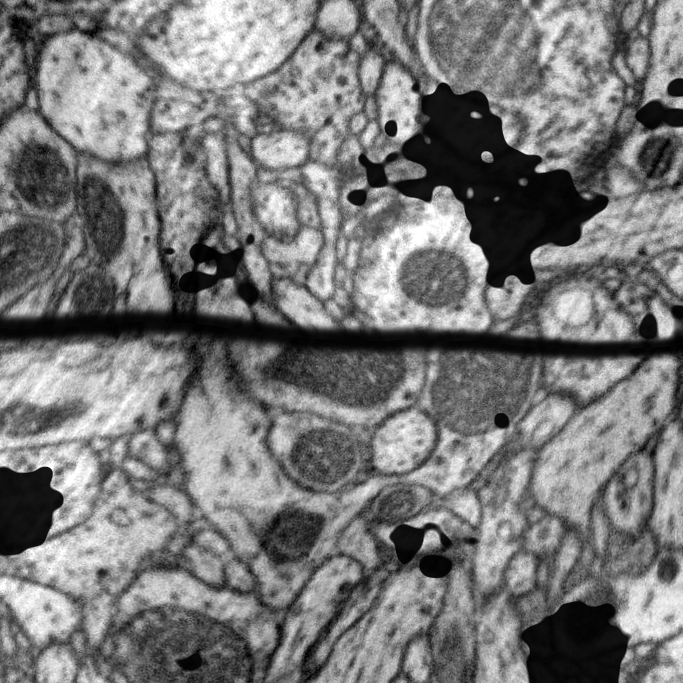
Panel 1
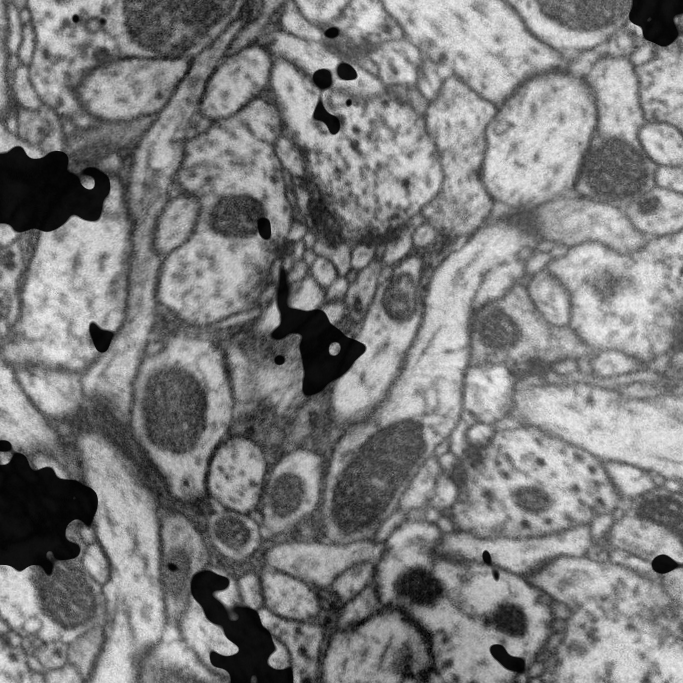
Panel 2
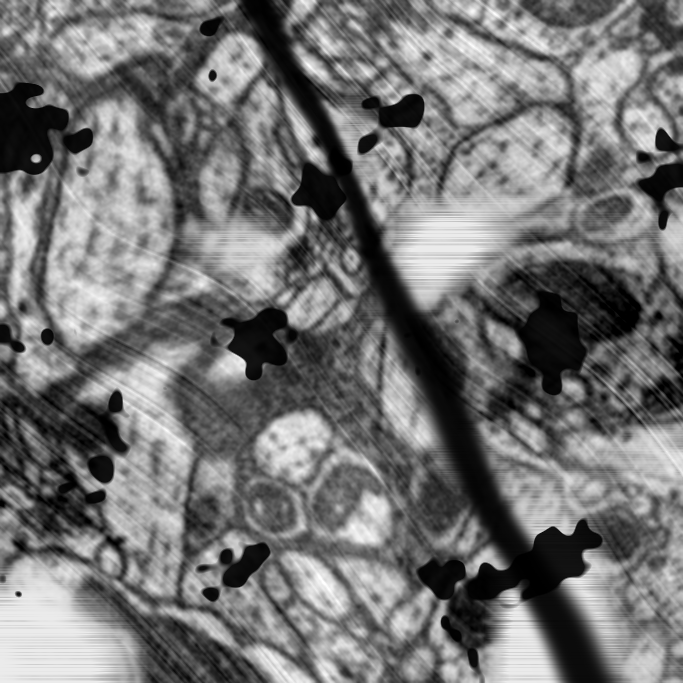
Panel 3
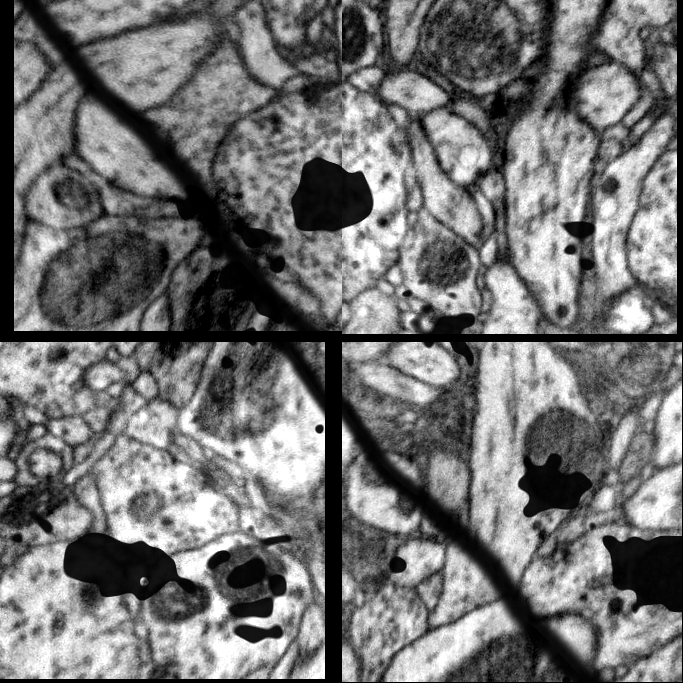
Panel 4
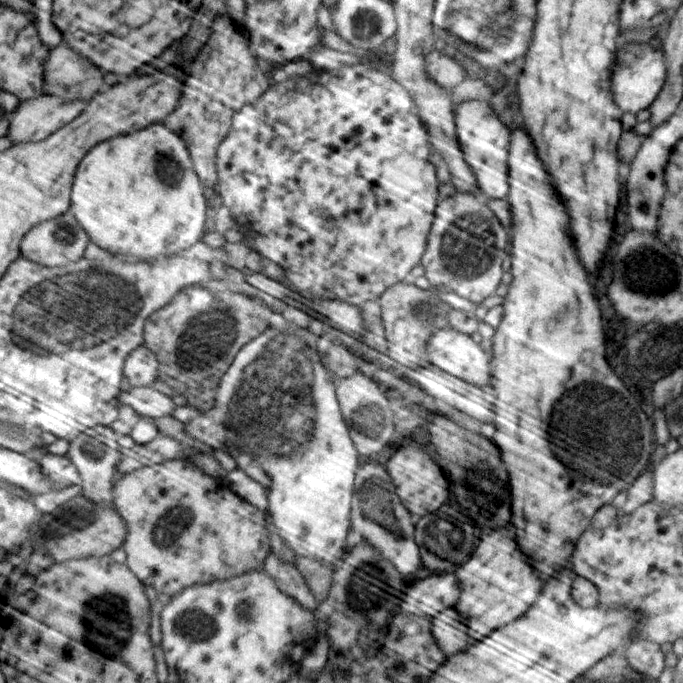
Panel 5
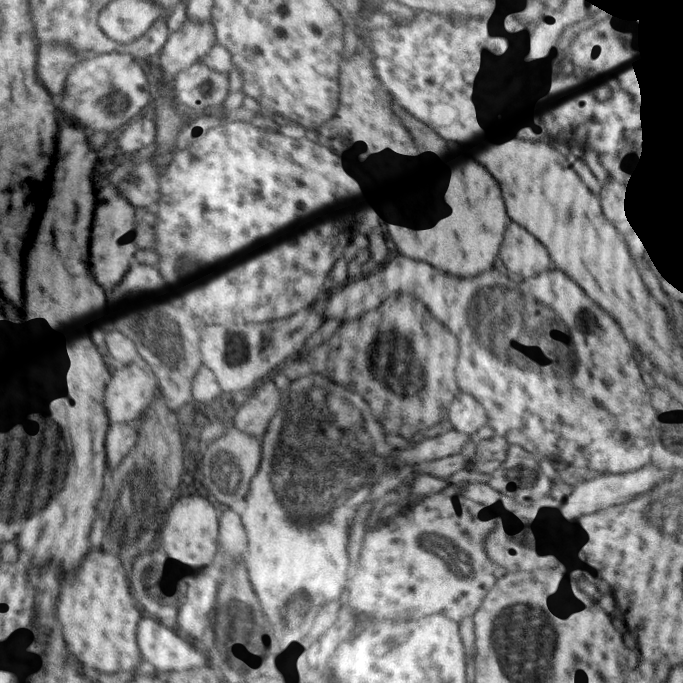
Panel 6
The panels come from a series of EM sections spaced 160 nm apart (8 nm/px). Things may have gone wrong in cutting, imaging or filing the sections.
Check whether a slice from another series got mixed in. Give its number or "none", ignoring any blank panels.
none

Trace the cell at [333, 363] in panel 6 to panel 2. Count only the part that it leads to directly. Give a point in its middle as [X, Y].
[510, 334]

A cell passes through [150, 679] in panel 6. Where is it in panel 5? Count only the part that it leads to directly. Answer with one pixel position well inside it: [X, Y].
[449, 633]

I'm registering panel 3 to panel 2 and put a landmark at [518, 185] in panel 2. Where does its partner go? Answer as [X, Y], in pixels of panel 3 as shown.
[479, 194]

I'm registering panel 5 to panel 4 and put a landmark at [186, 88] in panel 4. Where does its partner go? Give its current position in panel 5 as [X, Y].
[199, 95]

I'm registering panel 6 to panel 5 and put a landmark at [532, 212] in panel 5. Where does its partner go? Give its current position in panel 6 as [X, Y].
[70, 287]

